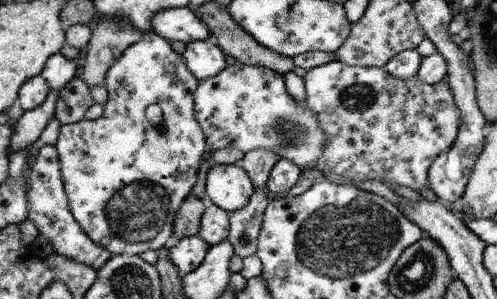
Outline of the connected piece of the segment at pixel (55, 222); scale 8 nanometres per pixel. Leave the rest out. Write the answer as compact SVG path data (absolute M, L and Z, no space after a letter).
M44 145L40 148L38 157L31 168L28 181L28 217L26 221L34 223L38 228L38 235L43 235L52 247L54 254L68 257L72 261L92 266L92 269L99 270L112 259L113 254L104 246L93 242L84 233L81 225L70 211L70 204L64 189L64 182L60 173L59 155L55 145Z

